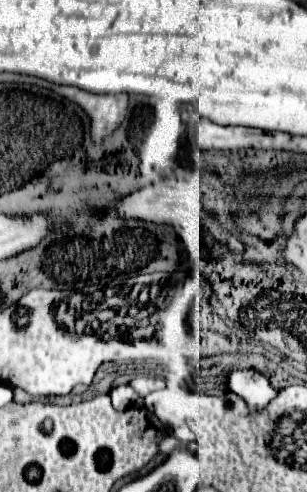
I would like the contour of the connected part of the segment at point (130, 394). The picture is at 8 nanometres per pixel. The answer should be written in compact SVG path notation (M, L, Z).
M130 385L114 387L112 393L110 393L110 397L112 397L112 405L116 409L120 409L120 411L126 409L126 407L130 407L130 405L144 405L144 399L140 399L138 393Z

